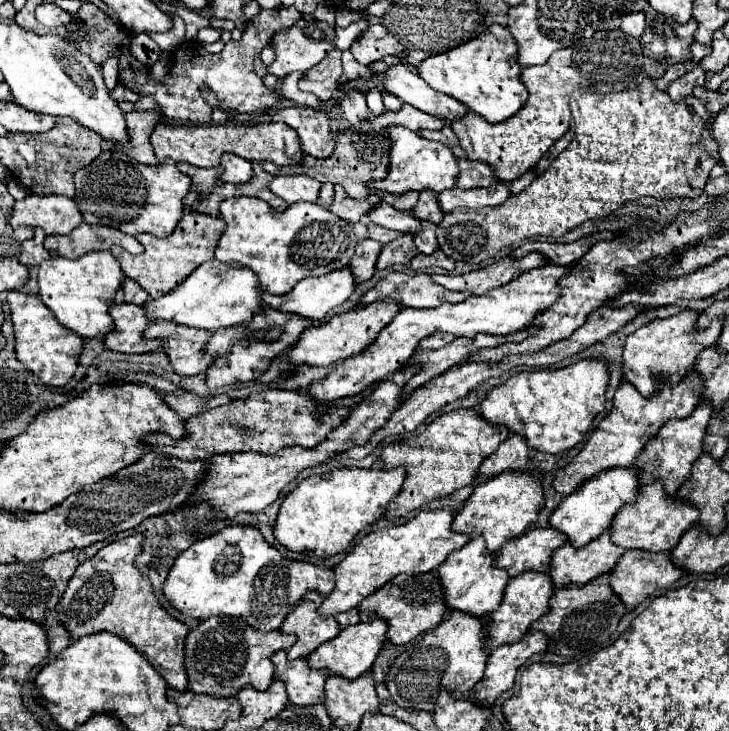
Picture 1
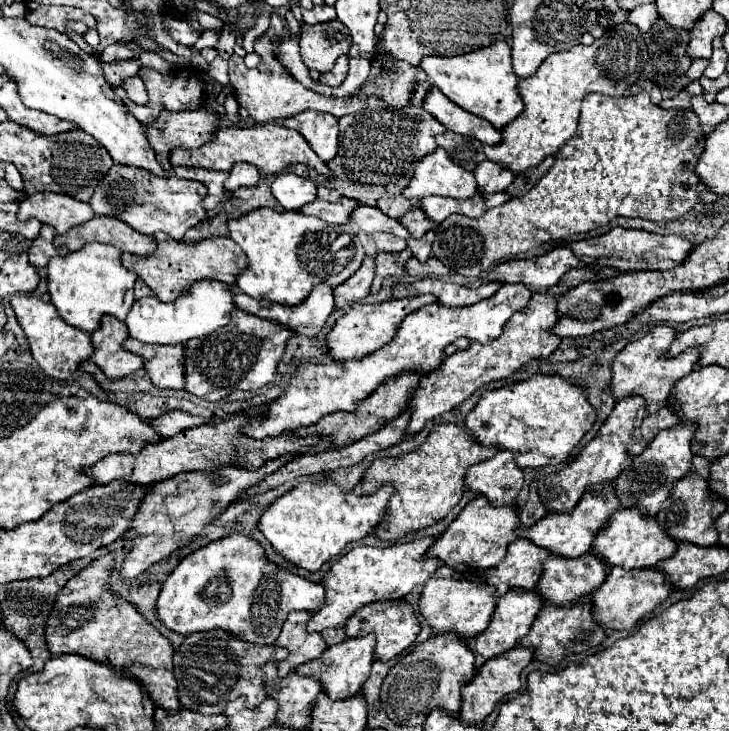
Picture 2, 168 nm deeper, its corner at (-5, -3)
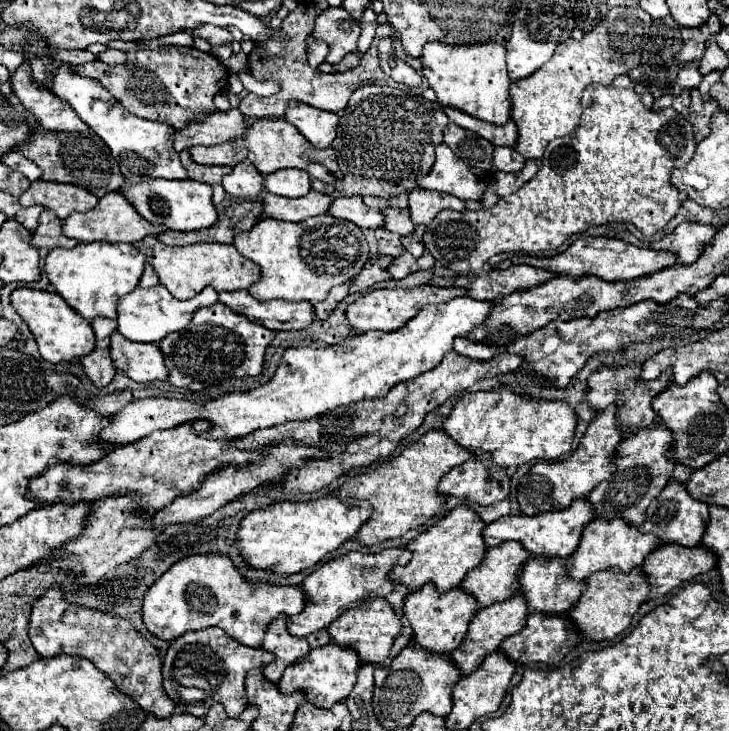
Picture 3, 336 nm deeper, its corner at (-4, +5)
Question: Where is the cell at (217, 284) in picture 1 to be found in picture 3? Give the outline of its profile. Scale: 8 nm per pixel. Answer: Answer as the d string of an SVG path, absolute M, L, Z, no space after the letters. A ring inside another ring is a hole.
M155 285L151 289L137 287L133 293L127 293L117 303L117 331L135 343L159 343L167 333L181 331L187 327L191 317L197 309L217 303L217 291L215 289L203 289L203 293L195 295L193 299L179 301L175 299L163 285Z

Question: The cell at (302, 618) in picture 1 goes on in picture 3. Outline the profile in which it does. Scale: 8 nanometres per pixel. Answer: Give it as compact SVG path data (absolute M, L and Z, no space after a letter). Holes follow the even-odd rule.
M277 617L267 627L261 649L267 649L275 655L275 659L263 669L263 677L271 683L279 683L283 671L311 651L309 643L303 637L291 637L287 633L287 617Z

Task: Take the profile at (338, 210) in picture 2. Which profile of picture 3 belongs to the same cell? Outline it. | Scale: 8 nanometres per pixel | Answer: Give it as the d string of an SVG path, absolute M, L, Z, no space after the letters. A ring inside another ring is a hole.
M311 189L307 195L299 199L283 199L279 195L265 193L263 195L263 211L259 219L273 217L281 221L303 221L311 215L321 215L327 211L327 205L333 201L333 197L323 195L315 189Z

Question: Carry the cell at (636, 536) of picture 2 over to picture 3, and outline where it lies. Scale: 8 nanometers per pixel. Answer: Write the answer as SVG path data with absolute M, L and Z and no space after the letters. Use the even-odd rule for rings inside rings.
M623 519L613 521L591 521L583 533L577 551L571 555L571 563L567 567L569 577L573 579L587 579L591 573L605 571L605 569L619 569L623 573L631 573L631 569L639 567L645 557L655 551L661 545L661 541L653 535L643 535L637 527L627 525Z

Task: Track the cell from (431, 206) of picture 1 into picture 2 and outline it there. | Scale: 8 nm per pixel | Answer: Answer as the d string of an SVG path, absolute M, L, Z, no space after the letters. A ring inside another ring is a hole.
M420 205L412 207L400 221L402 221L402 225L408 227L408 231L410 231L414 237L424 237L430 229L436 229L436 227L438 227L438 223L428 221L428 217L426 217L426 213L422 211Z

